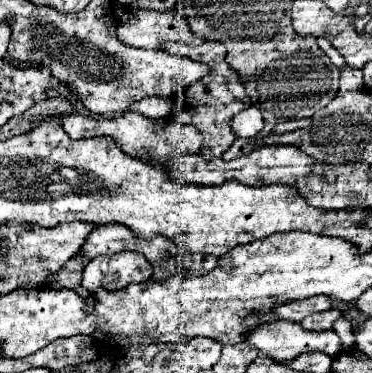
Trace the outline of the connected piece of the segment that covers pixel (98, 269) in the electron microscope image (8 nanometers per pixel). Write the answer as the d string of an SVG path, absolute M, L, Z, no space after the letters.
M119 252L93 258L83 270L81 284L89 292L101 286L107 290L123 290L131 282L151 280L151 274L153 266L145 260L145 256L137 252Z

